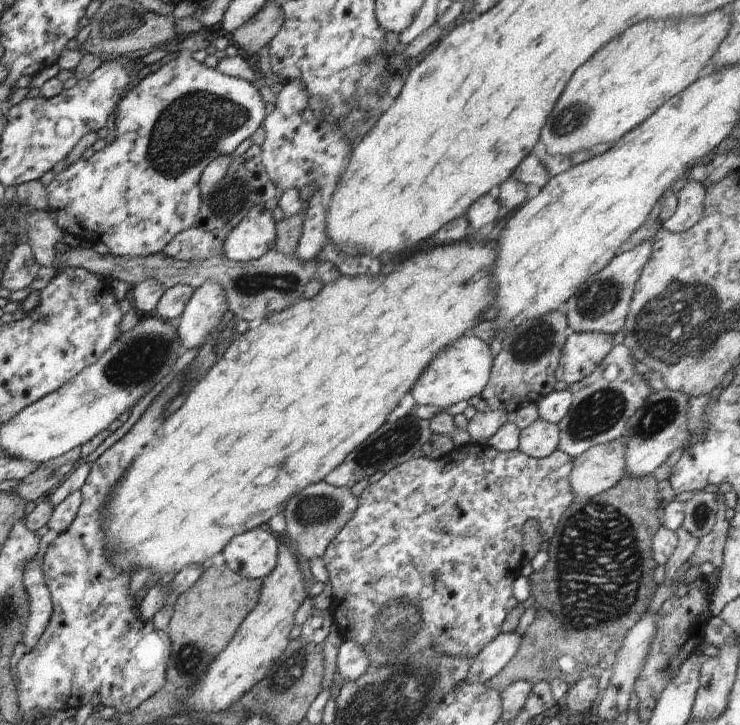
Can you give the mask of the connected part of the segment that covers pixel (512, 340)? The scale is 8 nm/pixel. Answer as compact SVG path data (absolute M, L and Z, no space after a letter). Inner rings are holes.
M562 309L545 313L539 318L525 321L515 335L504 335L501 350L495 356L490 382L478 396L468 400L477 412L504 410L509 415L524 406L537 405L554 391L555 375L561 350L572 330Z

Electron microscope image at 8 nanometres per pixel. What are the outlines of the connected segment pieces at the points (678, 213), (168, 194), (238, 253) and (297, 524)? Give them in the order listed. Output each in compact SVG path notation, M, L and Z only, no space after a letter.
M694 181L687 183L678 192L677 207L674 214L659 223L659 228L670 233L681 233L694 226L704 214L706 186Z
M179 52L178 58L163 65L156 72L147 72L147 75L140 80L139 84L127 92L126 96L117 104L114 114L116 138L106 144L105 149L95 151L87 160L78 159L74 164L67 166L66 170L56 174L53 180L46 186L46 196L48 196L47 210L54 216L54 222L60 230L71 234L77 241L87 241L95 244L102 242L108 246L112 256L120 258L144 258L146 256L162 253L164 247L183 230L190 228L200 210L202 202L201 188L199 187L202 172L210 162L214 162L218 156L231 156L239 144L246 138L250 138L260 126L269 111L269 106L260 97L257 84L253 84L238 77L231 77L216 69L199 63L192 57L192 52Z
M264 205L254 206L228 234L223 256L231 261L253 261L275 248L275 240L276 222L272 213Z
M324 481L306 486L300 494L287 501L284 508L286 536L292 542L291 550L300 554L304 560L323 558L324 552L342 527L354 516L360 498L350 492L350 488L336 487Z

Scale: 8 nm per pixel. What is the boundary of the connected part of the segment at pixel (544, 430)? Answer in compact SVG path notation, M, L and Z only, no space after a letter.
M538 418L520 431L518 450L540 459L550 456L557 449L559 440L559 426Z

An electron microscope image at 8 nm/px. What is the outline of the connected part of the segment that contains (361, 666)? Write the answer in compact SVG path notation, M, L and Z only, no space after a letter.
M352 640L343 641L338 648L337 668L345 682L354 682L371 669L368 654Z

